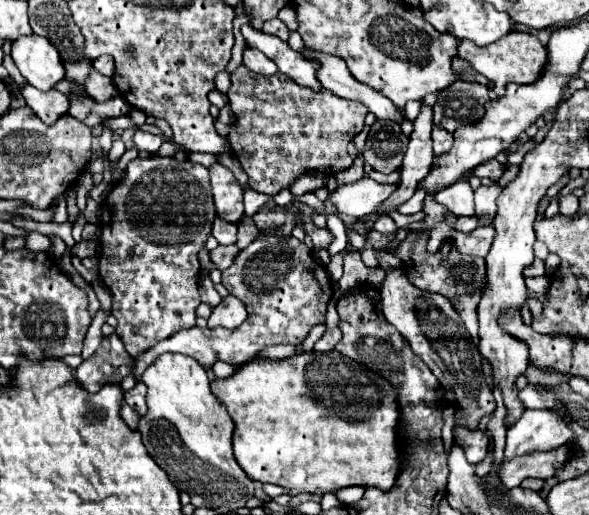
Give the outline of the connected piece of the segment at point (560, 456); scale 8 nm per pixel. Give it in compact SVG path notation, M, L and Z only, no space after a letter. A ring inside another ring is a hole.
M569 446L551 450L551 452L539 452L535 456L519 456L499 466L497 478L499 478L499 484L509 490L519 486L525 478L547 480L555 474L555 468L563 464L567 458L569 458Z

